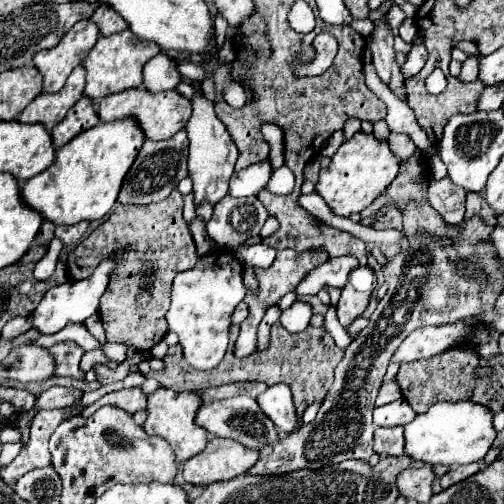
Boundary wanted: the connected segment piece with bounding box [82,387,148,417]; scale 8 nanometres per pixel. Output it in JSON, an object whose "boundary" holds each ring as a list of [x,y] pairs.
{"boundary":[[[140,387],[114,391],[114,393],[104,395],[102,399],[98,399],[94,405],[86,407],[86,409],[82,411],[82,415],[84,415],[84,417],[90,417],[90,415],[96,411],[96,407],[100,407],[100,405],[114,405],[114,407],[120,407],[120,409],[124,409],[124,411],[128,411],[128,413],[136,413],[136,411],[146,409],[148,397],[144,395],[144,391],[142,391]]]}

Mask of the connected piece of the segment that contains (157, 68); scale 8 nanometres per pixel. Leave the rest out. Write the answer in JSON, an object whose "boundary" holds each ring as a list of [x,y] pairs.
{"boundary":[[[158,53],[144,65],[144,87],[150,93],[162,93],[176,89],[182,81],[178,61],[166,53]]]}

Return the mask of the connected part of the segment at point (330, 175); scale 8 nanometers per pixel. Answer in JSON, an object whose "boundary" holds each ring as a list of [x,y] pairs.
{"boundary":[[[360,131],[340,145],[336,155],[332,157],[330,167],[320,169],[316,193],[324,197],[334,213],[348,217],[350,213],[360,213],[380,193],[384,193],[386,187],[396,179],[398,171],[400,159],[388,149],[388,141],[378,141],[374,133]]]}

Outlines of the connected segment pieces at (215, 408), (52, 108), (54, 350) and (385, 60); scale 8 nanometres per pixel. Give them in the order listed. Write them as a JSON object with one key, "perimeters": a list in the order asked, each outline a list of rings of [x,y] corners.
{"perimeters":[[[[246,395],[222,399],[222,401],[212,401],[212,403],[202,403],[202,407],[198,409],[198,415],[196,415],[196,423],[216,437],[240,441],[248,449],[256,449],[256,451],[260,451],[264,445],[276,445],[278,443],[276,427],[264,415],[264,411],[258,407],[256,399],[246,397]]],[[[78,65],[72,75],[68,77],[66,85],[58,93],[40,93],[20,115],[18,121],[22,123],[44,123],[48,129],[52,129],[56,123],[60,123],[68,109],[84,95],[86,85],[86,73],[84,65]]],[[[62,341],[52,345],[50,353],[56,357],[56,377],[84,379],[84,371],[80,369],[80,359],[84,351],[80,345],[76,345],[74,341]]],[[[384,21],[376,23],[376,31],[372,35],[372,43],[368,45],[368,49],[372,51],[372,59],[374,59],[374,67],[378,77],[382,79],[382,83],[386,83],[390,87],[390,91],[398,97],[404,99],[404,103],[408,101],[406,95],[406,87],[404,87],[404,77],[400,73],[400,67],[396,63],[396,55],[392,49],[392,31],[384,25]]]]}

